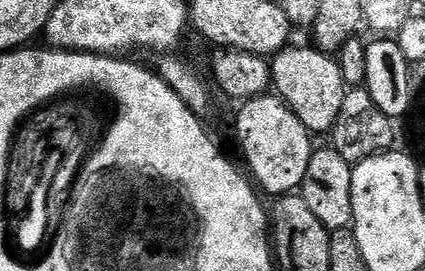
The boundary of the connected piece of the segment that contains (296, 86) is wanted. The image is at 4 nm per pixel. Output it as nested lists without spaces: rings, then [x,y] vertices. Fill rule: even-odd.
[[[314,46],[308,48],[282,48],[269,60],[271,84],[282,101],[301,120],[311,134],[330,133],[337,122],[341,102],[345,100],[348,87],[341,78],[341,66],[334,55],[319,51]]]

